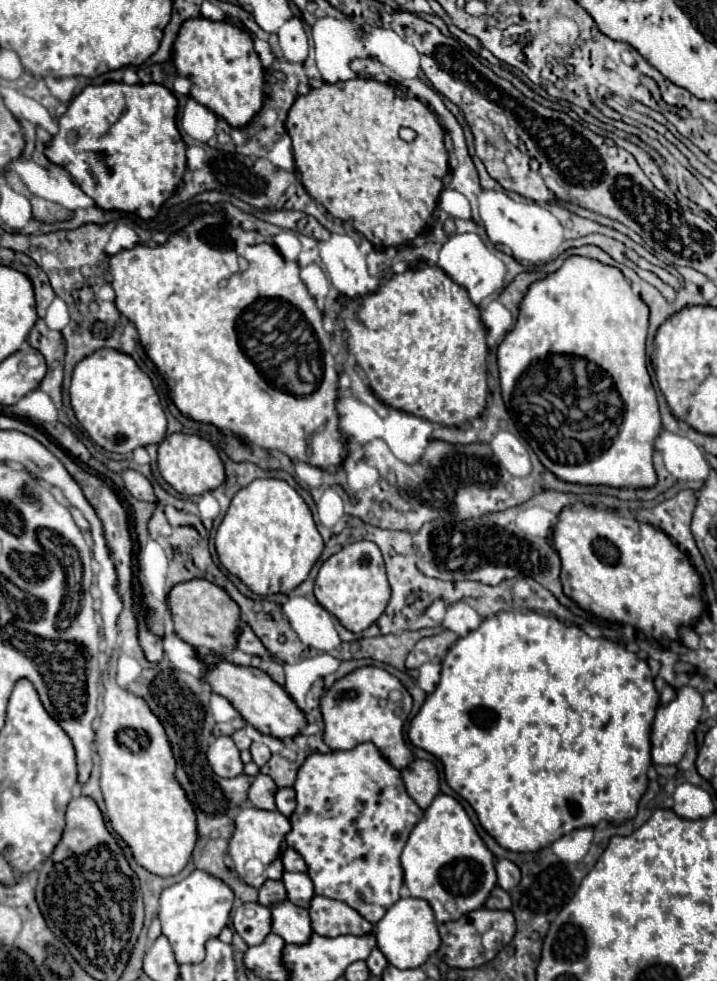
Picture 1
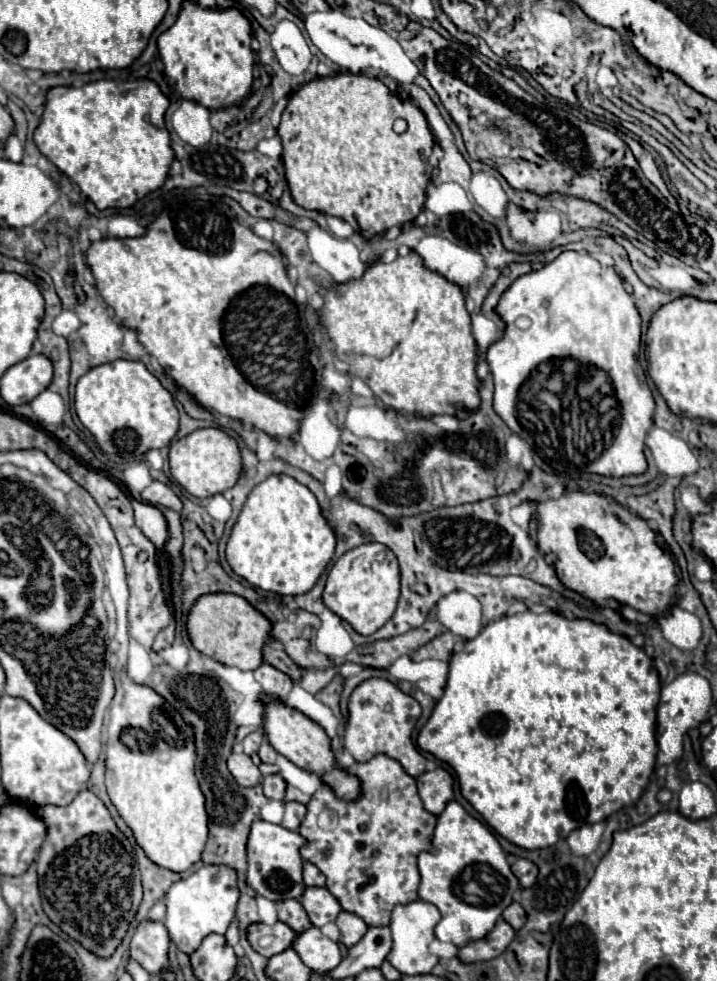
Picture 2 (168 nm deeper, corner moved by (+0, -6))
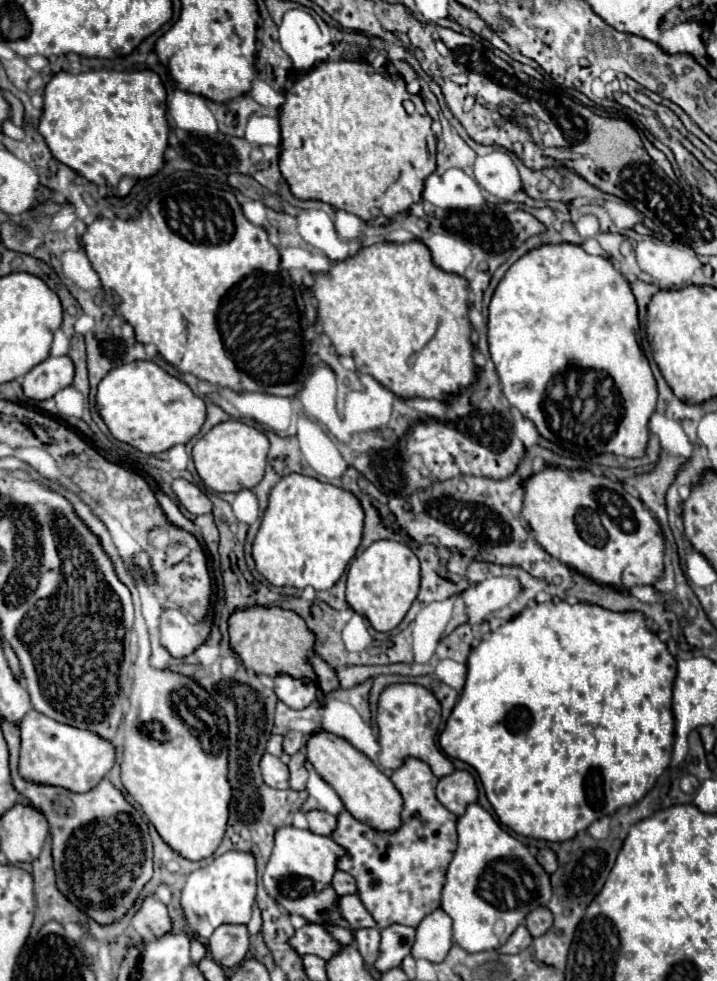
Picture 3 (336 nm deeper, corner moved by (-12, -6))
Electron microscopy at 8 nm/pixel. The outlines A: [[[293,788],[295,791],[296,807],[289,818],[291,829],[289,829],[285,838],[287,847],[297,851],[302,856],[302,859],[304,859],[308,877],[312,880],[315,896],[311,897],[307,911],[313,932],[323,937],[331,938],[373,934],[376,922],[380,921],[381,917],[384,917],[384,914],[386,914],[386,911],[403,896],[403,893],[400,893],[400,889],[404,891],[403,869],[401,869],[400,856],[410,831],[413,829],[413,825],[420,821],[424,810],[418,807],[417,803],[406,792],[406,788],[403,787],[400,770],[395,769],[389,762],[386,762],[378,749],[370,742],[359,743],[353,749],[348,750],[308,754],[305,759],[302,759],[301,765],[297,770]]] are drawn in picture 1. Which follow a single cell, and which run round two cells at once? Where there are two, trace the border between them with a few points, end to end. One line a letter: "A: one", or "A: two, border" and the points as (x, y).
A: two, border (315, 895), (320, 894), (335, 900), (341, 900), (374, 924)

